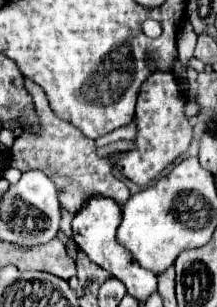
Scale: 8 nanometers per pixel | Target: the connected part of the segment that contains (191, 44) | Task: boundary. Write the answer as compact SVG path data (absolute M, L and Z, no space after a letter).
M188 21L180 28L177 38L178 57L183 65L187 65L193 57L197 42L197 35Z

